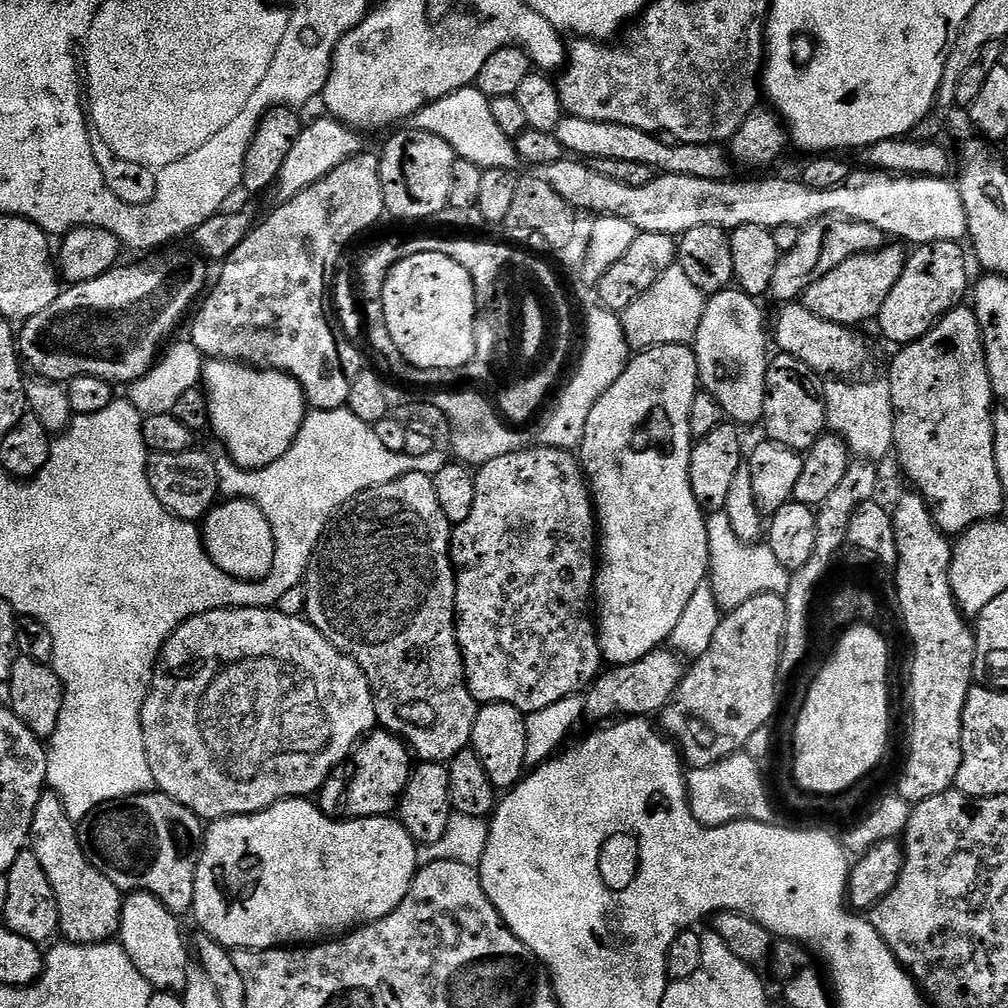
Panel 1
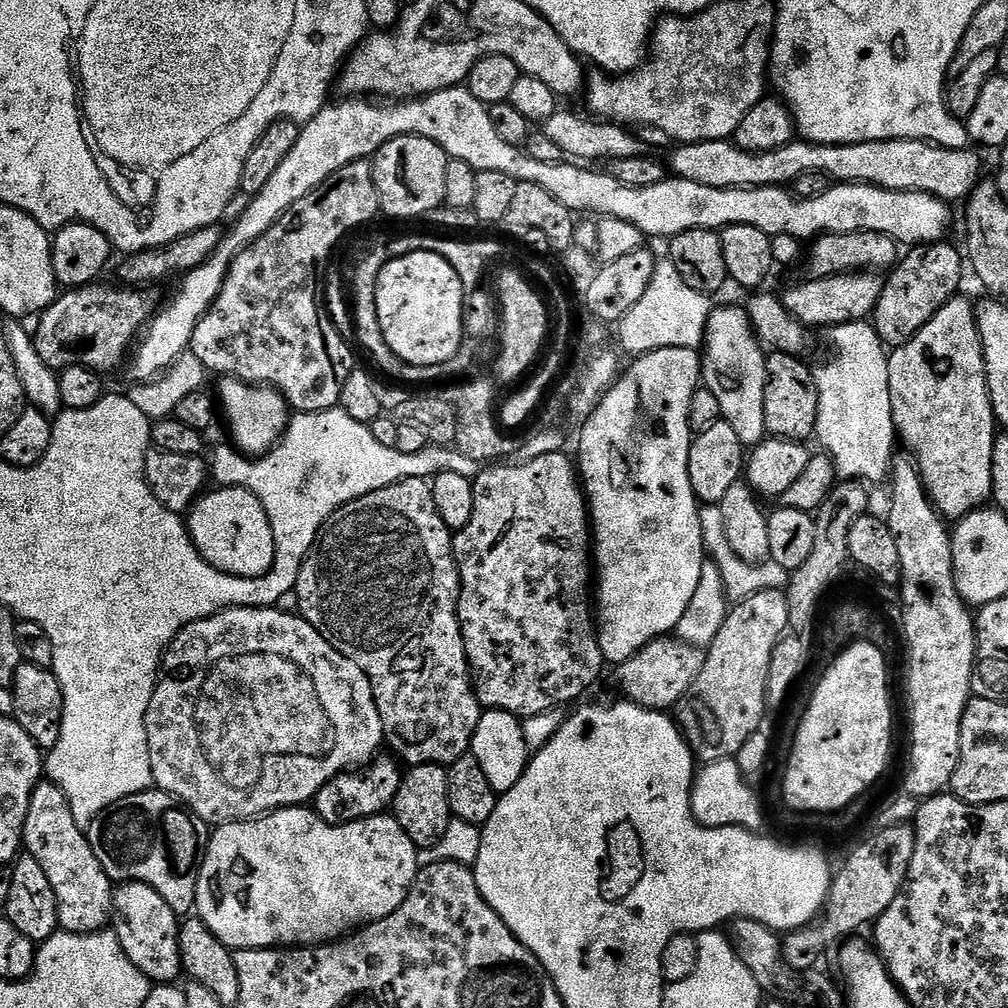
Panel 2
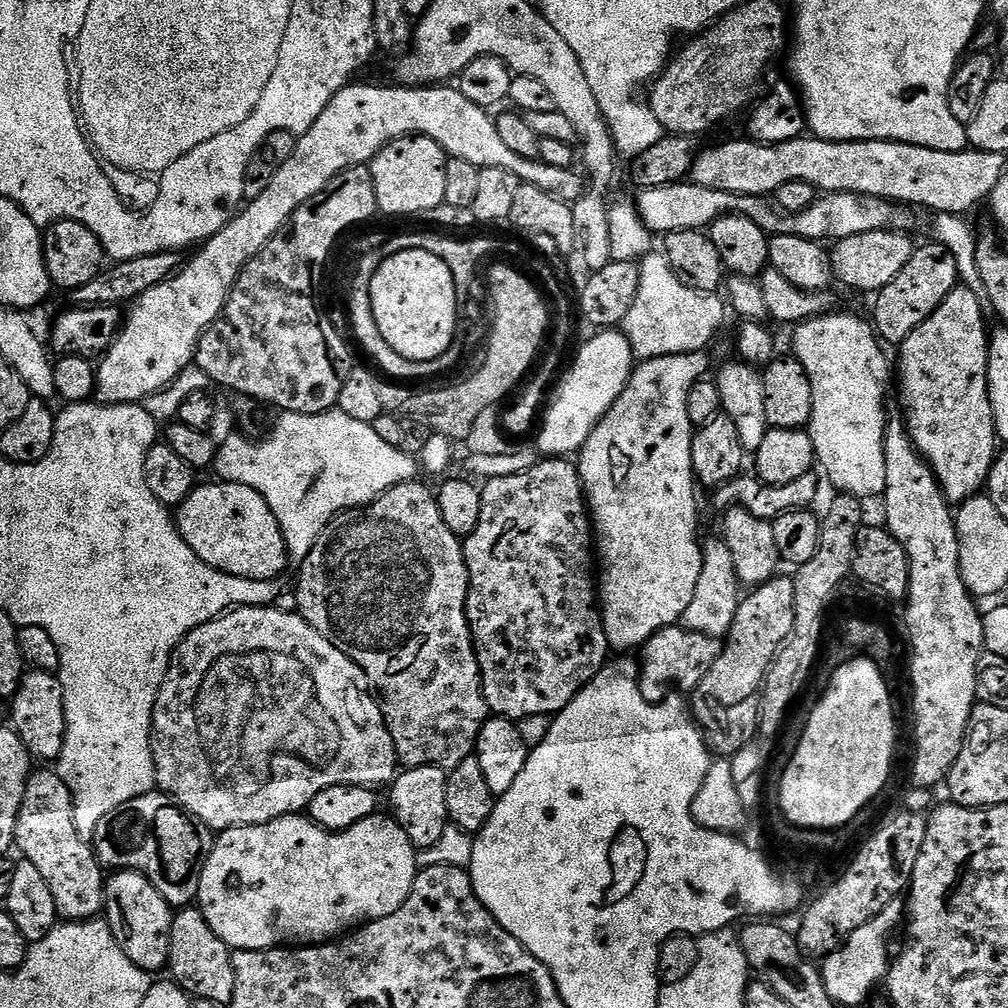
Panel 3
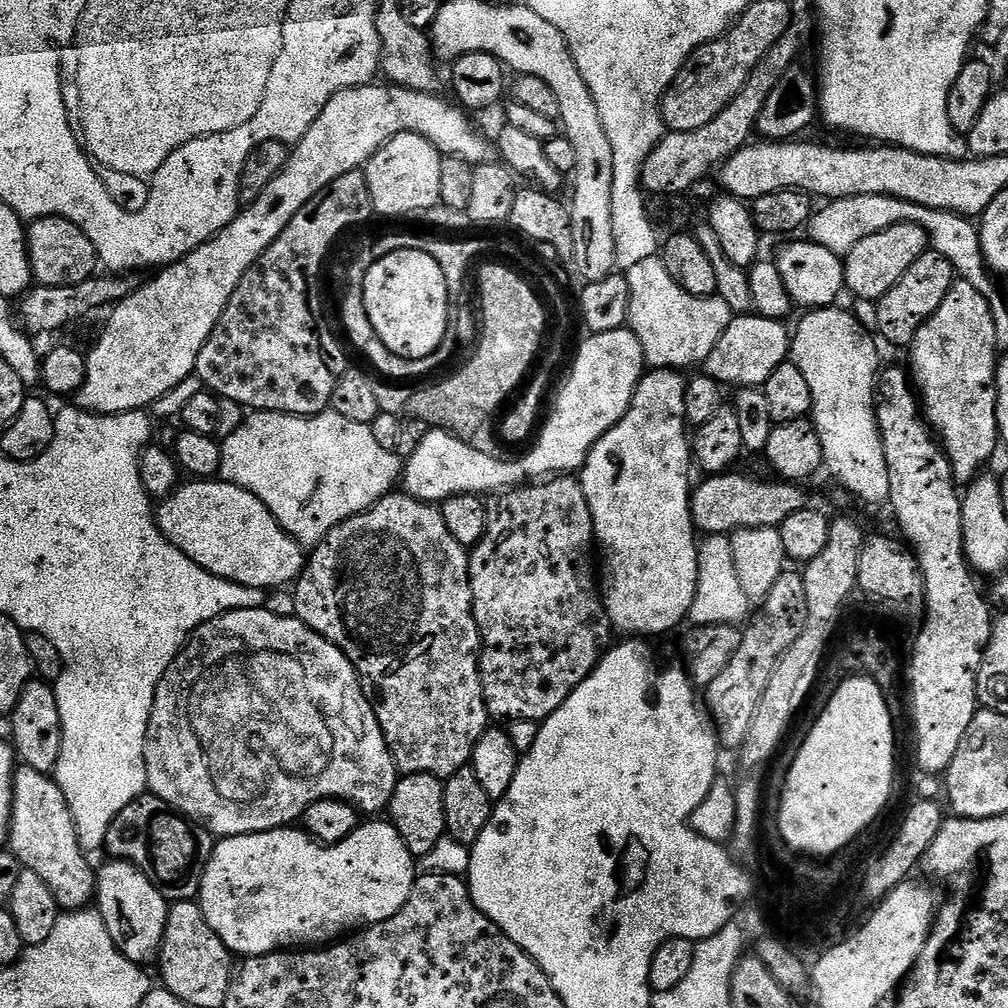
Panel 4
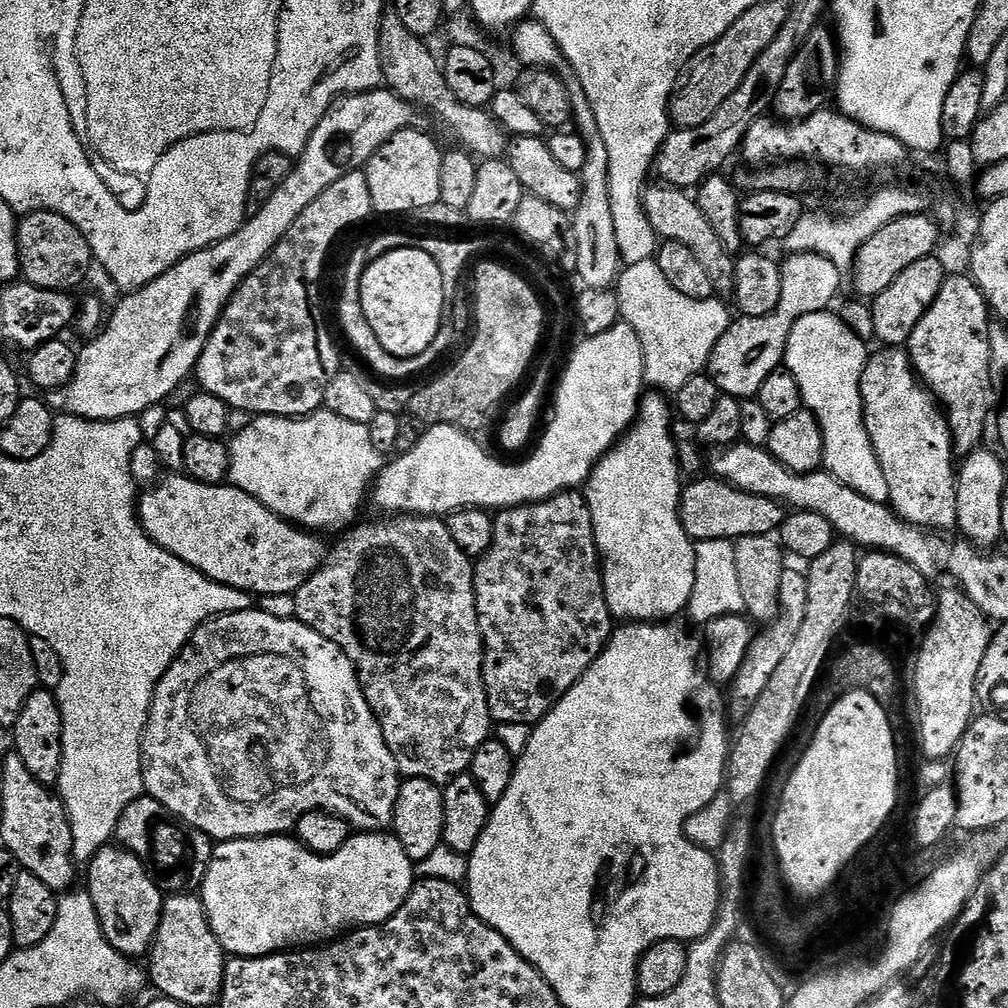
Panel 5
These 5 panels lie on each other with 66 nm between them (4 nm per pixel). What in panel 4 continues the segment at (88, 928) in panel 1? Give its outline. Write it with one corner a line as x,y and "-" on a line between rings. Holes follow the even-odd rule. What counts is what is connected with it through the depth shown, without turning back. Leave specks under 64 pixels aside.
21,763
16,769
14,774
14,800
12,802
12,821
10,822
10,830
8,831
8,843
7,847
13,852
13,854
20,859
21,869
38,874
38,878
42,878
42,882
46,882
46,886
50,886
50,894
54,894
57,904
64,910
84,910
93,903
96,895
96,874
97,869
92,868
90,861
84,857
84,852
80,849
80,836
76,833
76,820
77,817
70,810
70,806
66,802
66,794
62,794
62,790
56,785
55,779
49,773
39,772
34,770
30,766
26,766

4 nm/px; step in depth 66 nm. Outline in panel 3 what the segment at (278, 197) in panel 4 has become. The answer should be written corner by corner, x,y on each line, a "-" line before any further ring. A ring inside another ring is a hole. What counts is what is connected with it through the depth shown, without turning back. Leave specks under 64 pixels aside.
353,82
345,86
342,90
338,90
338,94
334,94
334,98
330,98
330,102
326,106
326,110
322,110
322,114
318,114
318,122
314,122
314,126
310,126
310,130
306,130
304,136
299,137
294,146
294,154
290,154
288,159
282,166
282,170
278,170
278,174
274,174
270,186
266,186
266,190
262,190
262,194
258,194
258,198
247,201
237,211
226,226
222,226
222,230
218,230
218,234
214,234
211,238
204,241
203,245
197,247
191,253
192,261
185,263
180,271
174,276
170,276
166,282
162,282
158,286
154,286
150,290
146,290
146,294
137,296
132,301
127,309
126,315
123,317
120,330
116,333
116,339
112,341
112,345
108,347
107,352
99,357
98,367
96,369
96,395
95,399
102,404
138,404
144,402
148,397
160,393
168,385
174,383
179,378
185,368
193,363
196,355
196,348
200,345
200,337
212,323
217,320
220,313
223,312
228,295
232,292
234,282
240,277
240,272
246,266
246,262
250,262
250,258
254,258
254,254
258,254
262,250
262,246
266,246
266,242
270,242
270,238
274,238
274,234
278,234
278,230
282,230
282,226
286,226
286,222
294,214
294,210
298,210
298,206
302,206
302,202
310,202
310,198
314,198
314,194
318,194
322,190
326,190
326,186
338,174
342,174
351,168
371,165
375,156
380,153
386,145
392,140
400,140
403,136
425,136
434,142
438,142
438,146
442,146
442,150
451,158
462,158
462,162
474,162
474,166
481,168
501,168
502,170
510,170
510,174
514,174
520,179
521,184
533,184
538,186
538,190
546,190
546,194
554,194
554,198
575,202
584,195
586,191
585,181
582,179
581,173
572,168
559,168
558,166
546,166
539,160
530,160
521,158
518,154
512,153
502,142
502,138
498,138
498,126
495,119
490,115
489,109
479,108
474,106
474,102
470,102
470,98
466,98
460,93
459,87
456,86
395,86
396,88
379,88
376,84
360,84
361,82

